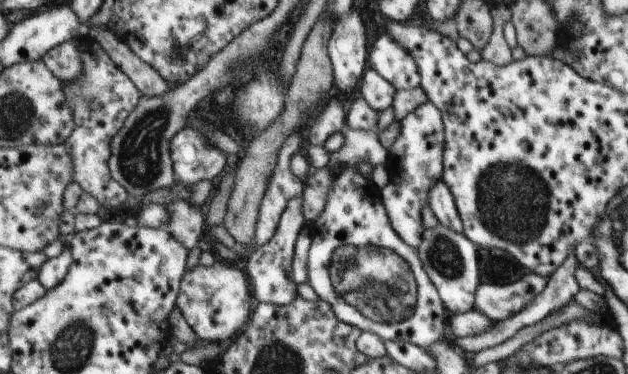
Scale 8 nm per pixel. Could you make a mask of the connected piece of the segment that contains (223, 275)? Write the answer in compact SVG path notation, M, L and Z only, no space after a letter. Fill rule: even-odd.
M215 262L212 266L196 265L188 270L183 290L180 292L179 308L193 332L202 340L226 346L222 340L234 336L248 320L250 314L250 294L246 288L246 280L238 268L230 268L234 264L224 266Z

